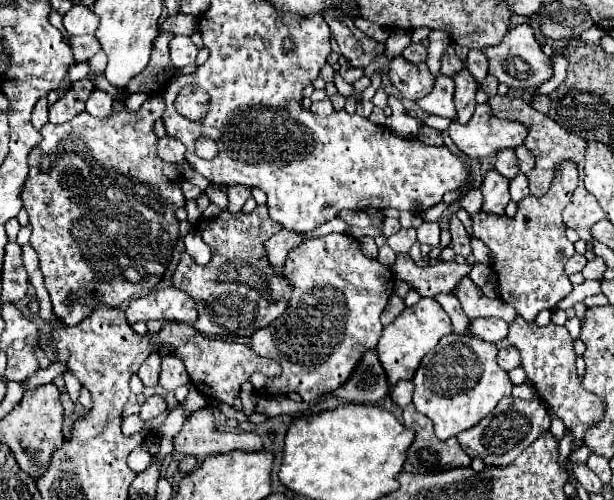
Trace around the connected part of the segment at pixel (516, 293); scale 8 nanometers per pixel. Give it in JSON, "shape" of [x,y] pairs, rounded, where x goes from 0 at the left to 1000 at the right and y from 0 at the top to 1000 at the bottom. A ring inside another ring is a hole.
{"shape":[[[919,320],[906,328],[896,380],[886,392],[857,392],[837,436],[824,428],[775,424],[769,432],[769,464],[798,496],[801,540],[811,560],[811,588],[834,608],[857,640],[870,640],[886,616],[899,620],[932,584],[932,568],[919,544],[919,524],[935,508],[935,488],[919,472],[915,420],[928,404],[941,372],[938,324]]]}

